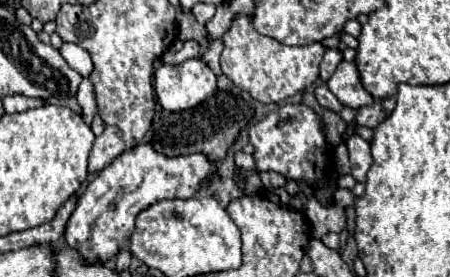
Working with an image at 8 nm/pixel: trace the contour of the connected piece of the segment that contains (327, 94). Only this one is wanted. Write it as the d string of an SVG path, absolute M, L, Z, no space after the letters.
M326 84L317 86L314 92L318 103L326 109L339 113L343 109L343 105L331 93Z

